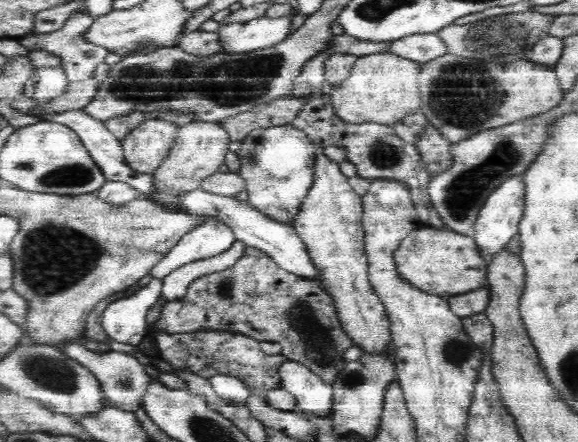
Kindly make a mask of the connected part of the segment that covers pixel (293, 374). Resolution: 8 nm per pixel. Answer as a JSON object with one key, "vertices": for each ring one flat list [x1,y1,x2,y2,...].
{"vertices":[[295,361,286,362,279,370,282,379,282,387,287,390,297,404,297,410,303,414,313,417,331,417,334,411,334,391,332,382,315,374,315,371,309,370,306,366]]}

